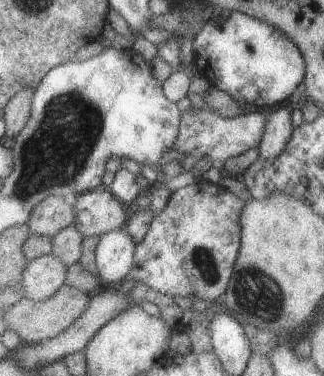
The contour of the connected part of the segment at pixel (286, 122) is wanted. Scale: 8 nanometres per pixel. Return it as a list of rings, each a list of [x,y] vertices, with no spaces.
[[[292,107],[278,108],[274,112],[264,111],[266,118],[265,130],[261,139],[259,157],[269,159],[271,162],[276,159],[286,144],[290,141],[293,132]]]

